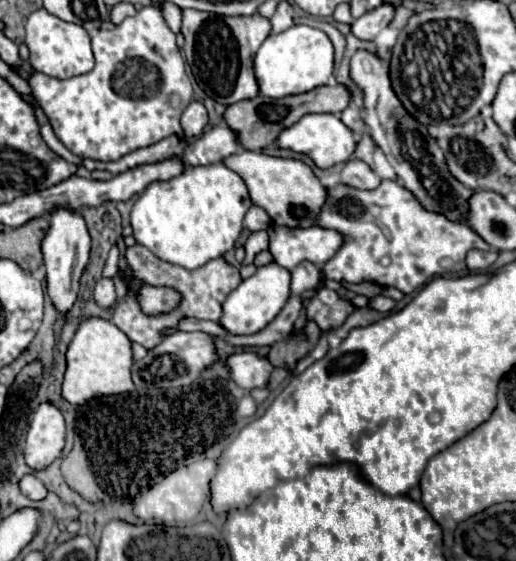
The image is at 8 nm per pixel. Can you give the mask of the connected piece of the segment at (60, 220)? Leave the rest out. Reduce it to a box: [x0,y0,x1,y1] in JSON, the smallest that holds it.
[41,208,91,314]

